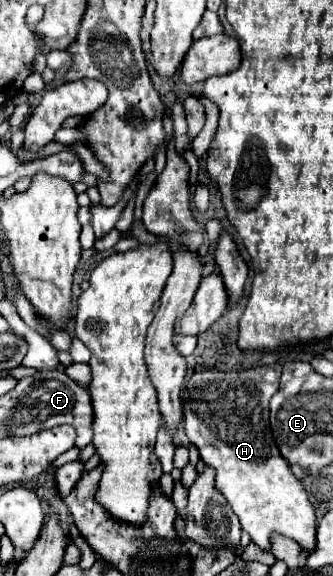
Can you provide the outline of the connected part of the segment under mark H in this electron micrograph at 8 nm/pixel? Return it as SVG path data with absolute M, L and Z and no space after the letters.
M253 367L253 369L247 369L247 371L199 371L199 373L193 373L189 383L185 385L185 393L183 393L183 411L185 411L185 433L189 437L189 441L199 449L199 455L201 455L201 461L209 467L213 467L217 473L215 473L215 487L219 493L223 493L223 497L227 499L229 507L235 511L238 516L242 529L251 535L253 541L259 543L259 547L263 549L269 549L269 535L275 531L275 533L281 533L285 537L291 537L295 541L299 541L303 545L305 551L311 551L313 545L315 545L315 529L317 529L317 519L315 519L315 511L313 511L313 505L309 503L309 497L307 497L307 491L303 487L301 481L297 481L293 477L293 473L289 471L289 465L283 461L275 441L273 441L273 435L271 435L271 429L269 429L269 399L275 395L275 391L279 389L279 377L281 377L281 369L279 367Z

